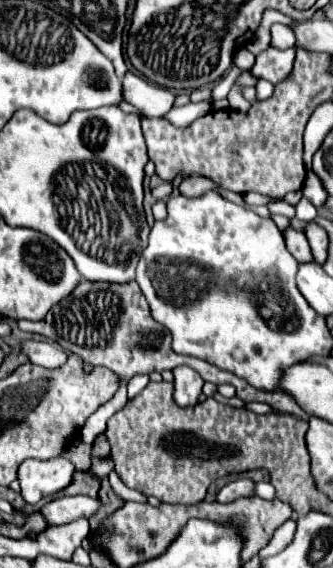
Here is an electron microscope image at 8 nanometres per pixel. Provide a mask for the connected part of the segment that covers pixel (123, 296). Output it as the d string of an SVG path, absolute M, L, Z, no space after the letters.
M83 280L79 286L59 304L55 304L49 314L39 320L19 320L19 328L23 332L33 332L33 334L43 334L51 340L55 340L63 350L81 356L83 360L95 364L95 366L105 366L113 370L119 376L119 390L117 394L105 402L87 422L85 428L81 430L81 442L93 444L97 434L105 432L107 418L111 418L115 412L119 412L125 402L127 402L127 382L135 374L151 374L151 372L163 372L163 370L173 370L181 364L187 364L195 368L195 372L205 380L213 384L233 384L237 388L237 398L243 402L265 402L269 404L275 412L285 412L303 420L309 420L309 414L297 404L297 400L289 392L273 392L273 394L263 394L255 390L253 386L247 386L241 378L235 378L233 374L223 374L221 370L215 370L215 366L207 366L207 362L199 362L199 358L179 358L171 350L171 334L159 326L151 314L147 300L143 298L143 292L137 282L127 282L127 284L109 284L109 282L89 282Z

